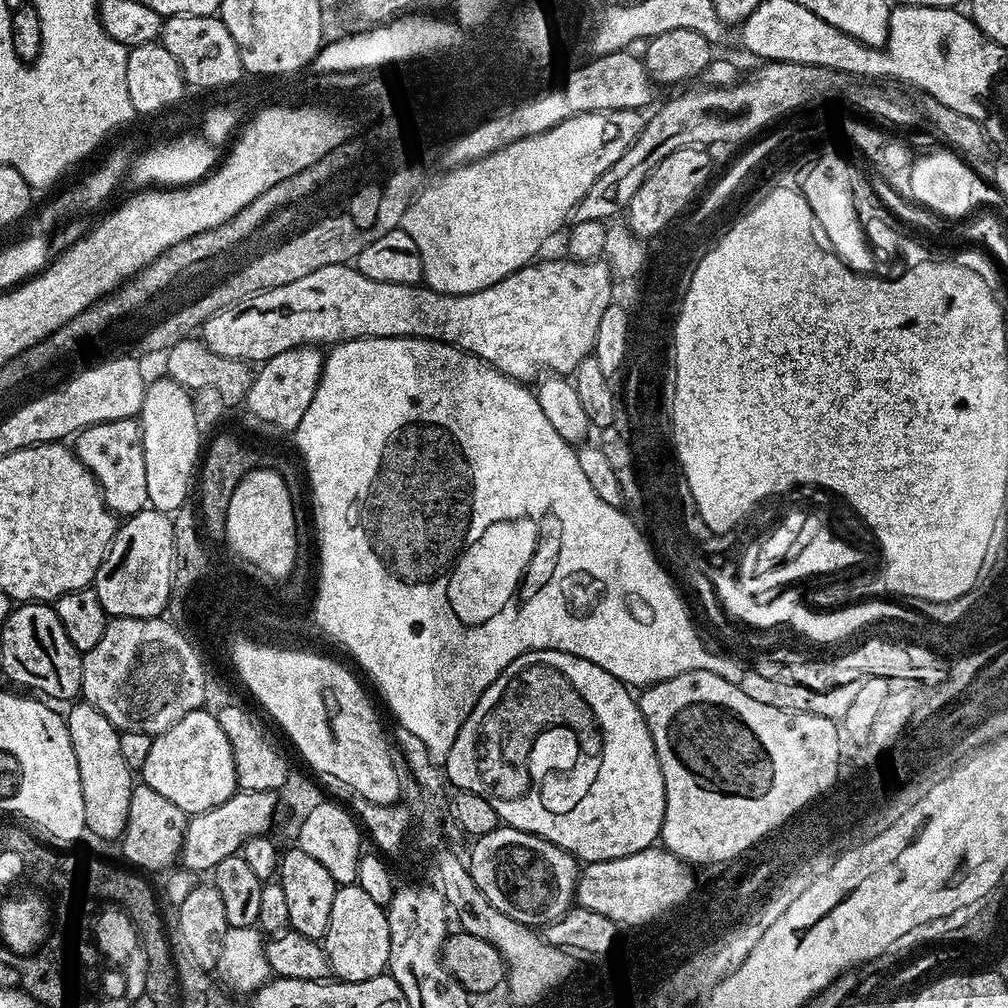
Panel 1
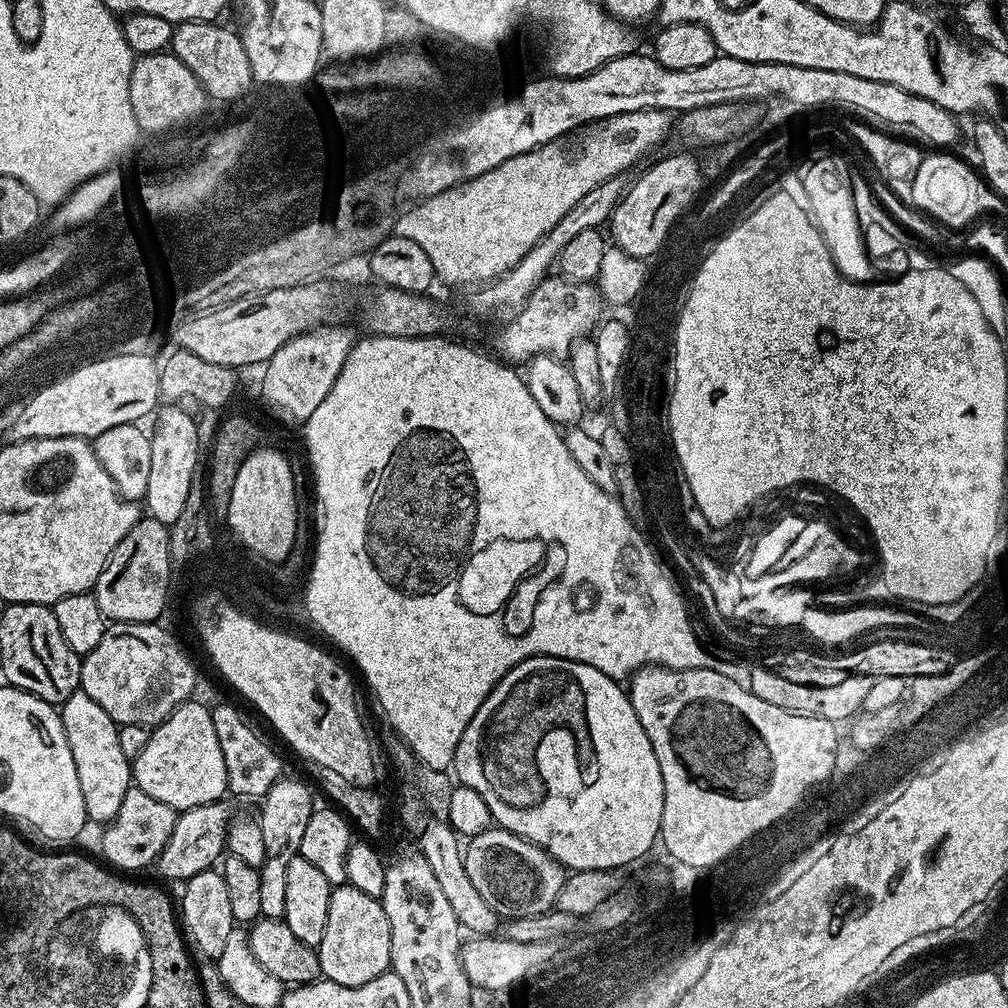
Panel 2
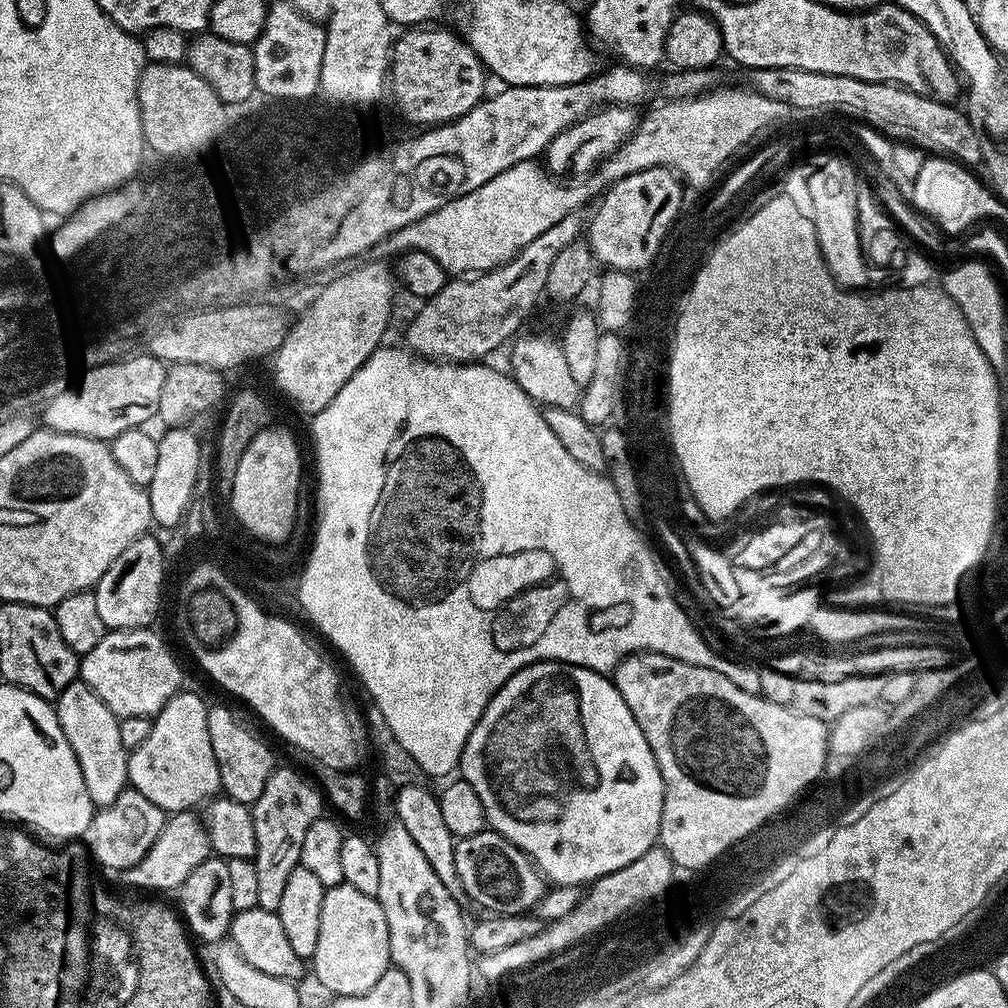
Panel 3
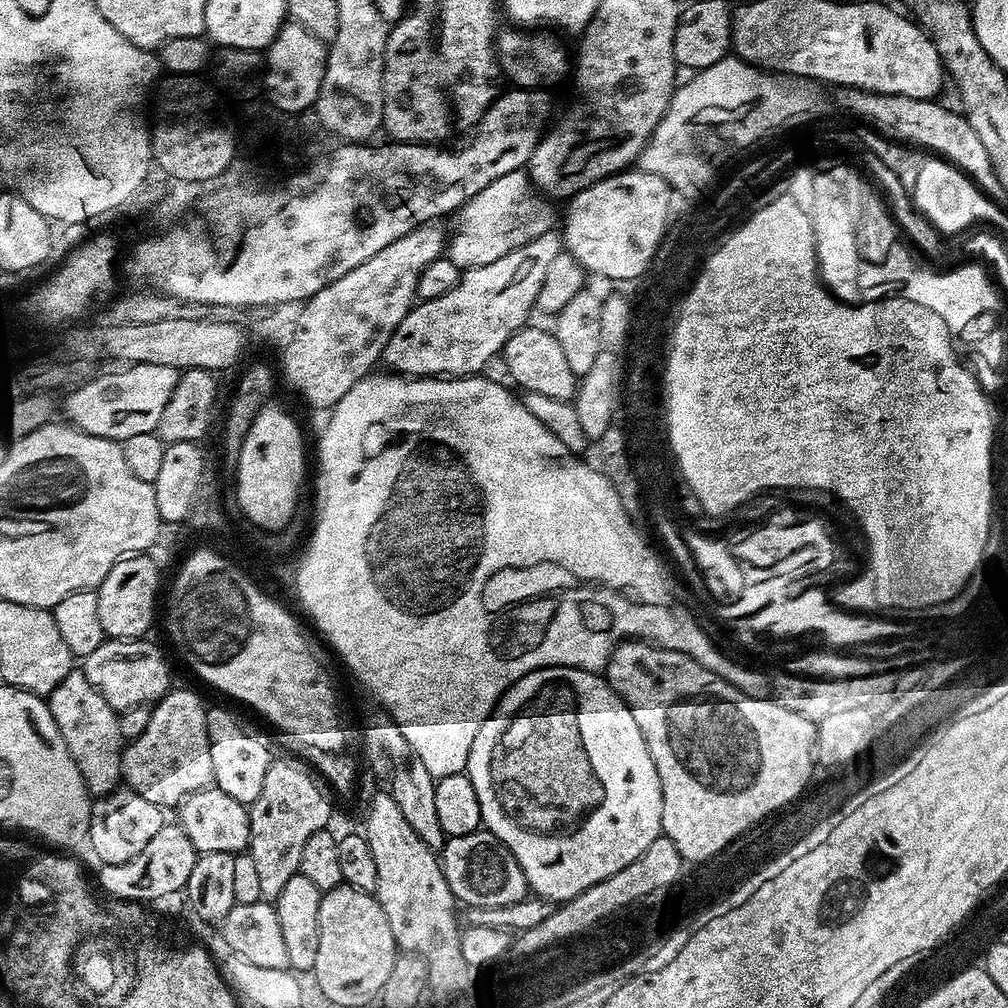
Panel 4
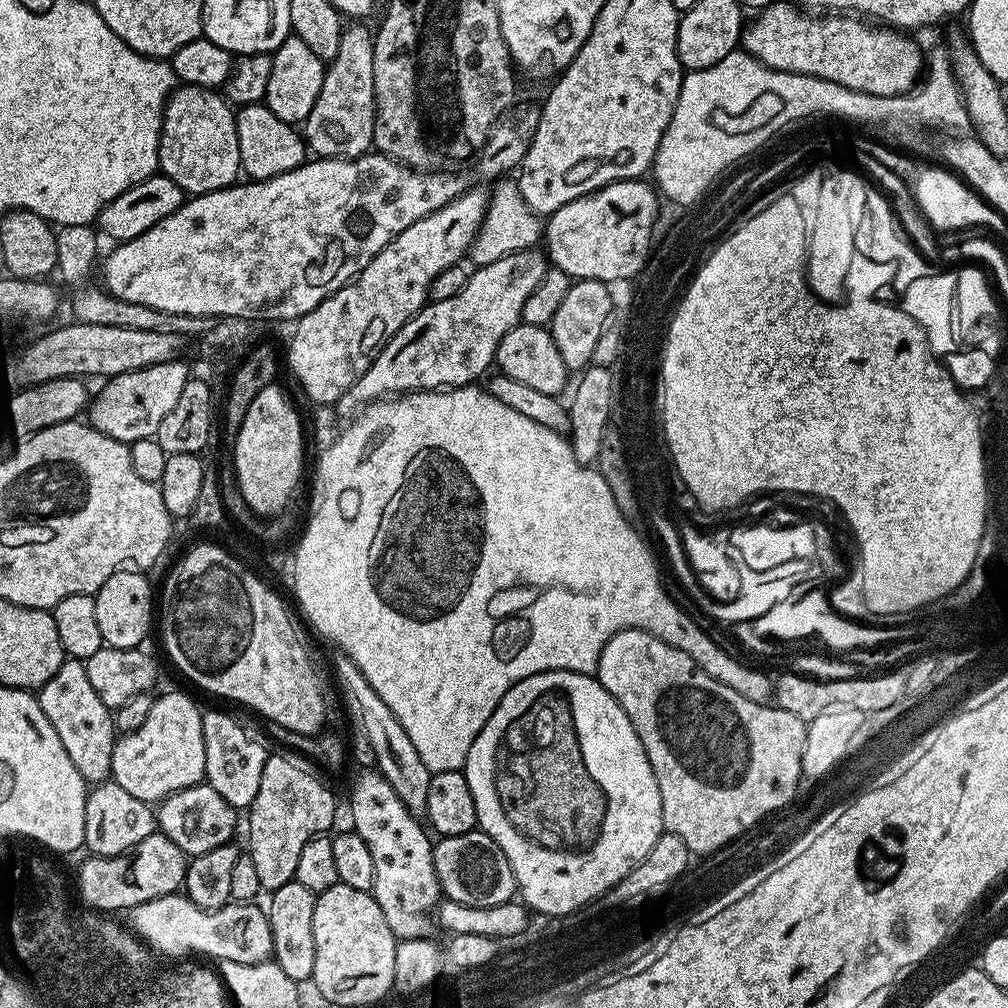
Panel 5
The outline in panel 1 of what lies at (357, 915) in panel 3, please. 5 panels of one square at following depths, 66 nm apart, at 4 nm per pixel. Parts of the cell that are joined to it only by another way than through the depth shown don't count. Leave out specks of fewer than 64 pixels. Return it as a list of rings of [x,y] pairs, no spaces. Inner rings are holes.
[[[357,883],[337,887],[330,926],[322,943],[331,975],[337,981],[358,983],[383,973],[390,958],[390,926],[385,905],[373,902]]]

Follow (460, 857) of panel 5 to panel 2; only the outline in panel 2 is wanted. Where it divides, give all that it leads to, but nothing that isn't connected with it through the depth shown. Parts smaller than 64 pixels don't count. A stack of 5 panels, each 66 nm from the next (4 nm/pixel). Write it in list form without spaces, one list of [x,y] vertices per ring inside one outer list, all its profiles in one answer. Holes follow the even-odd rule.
[[[493,826],[471,837],[463,853],[466,878],[470,878],[474,890],[482,894],[486,906],[493,908],[497,917],[505,921],[517,920],[551,912],[556,908],[558,894],[562,894],[566,869],[544,848],[523,840],[518,834],[507,832],[505,828]]]

